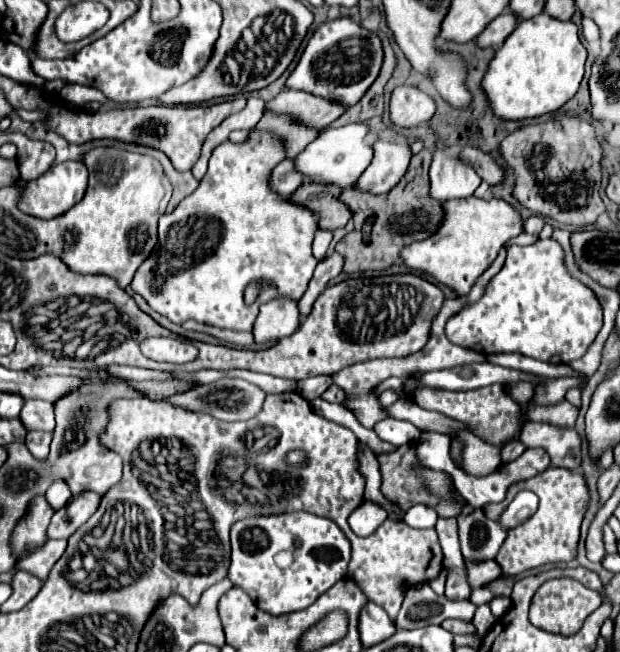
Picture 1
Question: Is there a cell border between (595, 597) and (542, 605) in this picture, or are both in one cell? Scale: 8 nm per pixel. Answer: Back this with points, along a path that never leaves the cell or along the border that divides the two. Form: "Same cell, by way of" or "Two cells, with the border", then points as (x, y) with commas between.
Same cell, by way of (587, 606), (552, 612)

